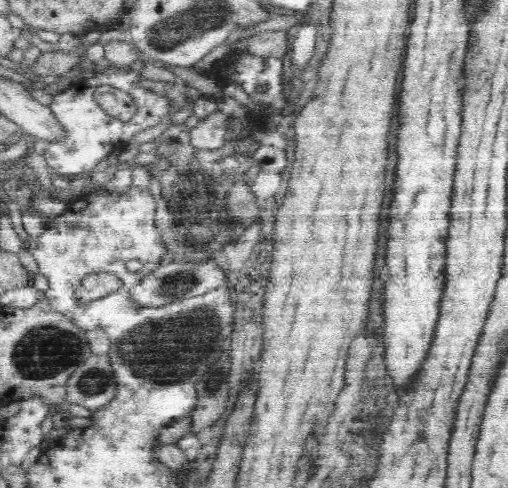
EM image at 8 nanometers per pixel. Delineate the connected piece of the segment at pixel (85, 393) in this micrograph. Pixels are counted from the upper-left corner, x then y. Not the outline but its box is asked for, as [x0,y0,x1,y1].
[65,355,116,410]

